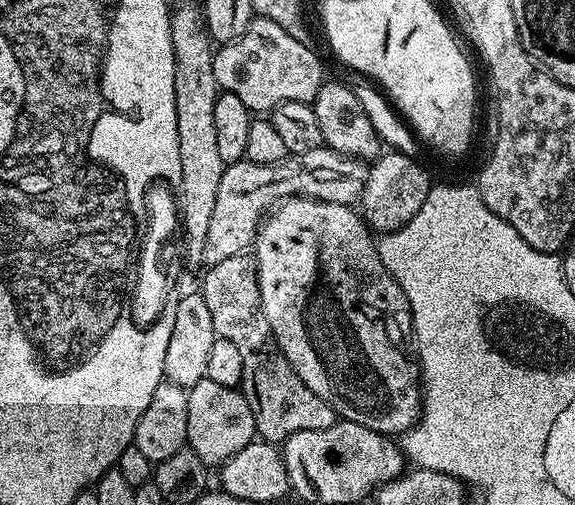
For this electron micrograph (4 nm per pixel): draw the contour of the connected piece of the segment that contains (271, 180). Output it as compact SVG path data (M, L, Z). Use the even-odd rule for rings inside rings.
M325 147L289 154L280 163L252 163L243 159L227 165L220 175L212 219L208 219L208 239L202 252L205 264L215 265L220 259L246 253L268 210L287 197L311 197L324 203L353 206L361 198L369 174L367 162Z

